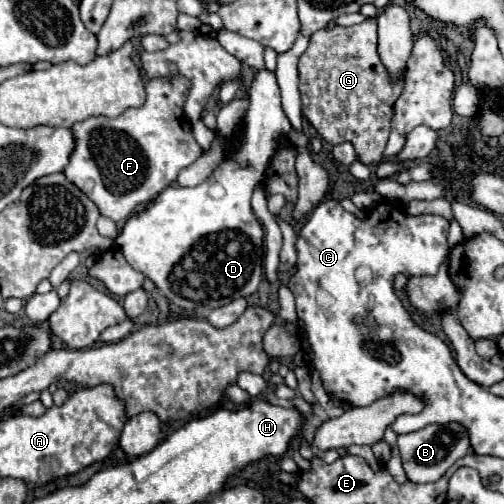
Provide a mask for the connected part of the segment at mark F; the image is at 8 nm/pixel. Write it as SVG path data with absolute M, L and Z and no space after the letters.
M181 76L149 80L145 84L147 102L141 108L129 108L117 118L87 118L73 126L77 146L63 174L97 204L103 216L125 222L139 206L155 200L159 192L175 182L183 168L203 154L179 104L179 100L185 100L187 88L189 82Z

